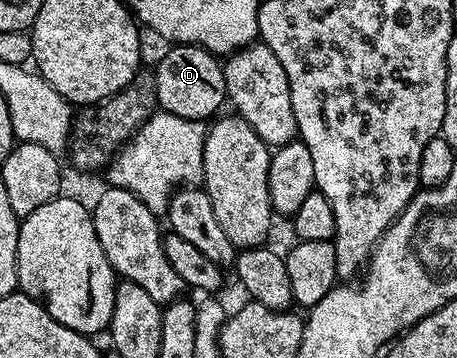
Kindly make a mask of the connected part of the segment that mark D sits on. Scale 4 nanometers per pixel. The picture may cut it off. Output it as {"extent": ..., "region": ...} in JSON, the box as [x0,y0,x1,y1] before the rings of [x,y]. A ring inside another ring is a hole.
{"extent":[153,45,227,120],"region":[[[175,45],[170,49],[172,51],[165,52],[159,64],[153,67],[158,106],[177,117],[210,120],[216,114],[214,111],[224,106],[227,97],[223,63],[203,47]]]}

